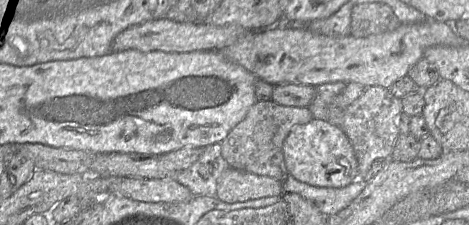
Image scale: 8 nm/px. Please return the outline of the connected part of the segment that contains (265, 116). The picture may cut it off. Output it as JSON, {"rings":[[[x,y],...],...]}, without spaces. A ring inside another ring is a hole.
{"rings":[[[272,100],[257,101],[245,118],[220,142],[222,157],[231,168],[283,182],[289,175],[284,162],[283,142],[294,126],[305,124],[313,118],[309,107],[284,106]]]}

